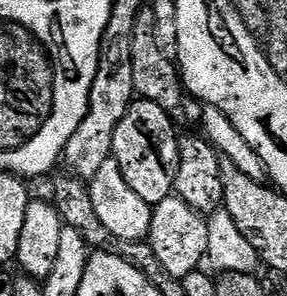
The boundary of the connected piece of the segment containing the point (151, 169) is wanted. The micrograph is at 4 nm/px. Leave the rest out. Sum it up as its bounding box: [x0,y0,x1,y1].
[112,98,181,205]

